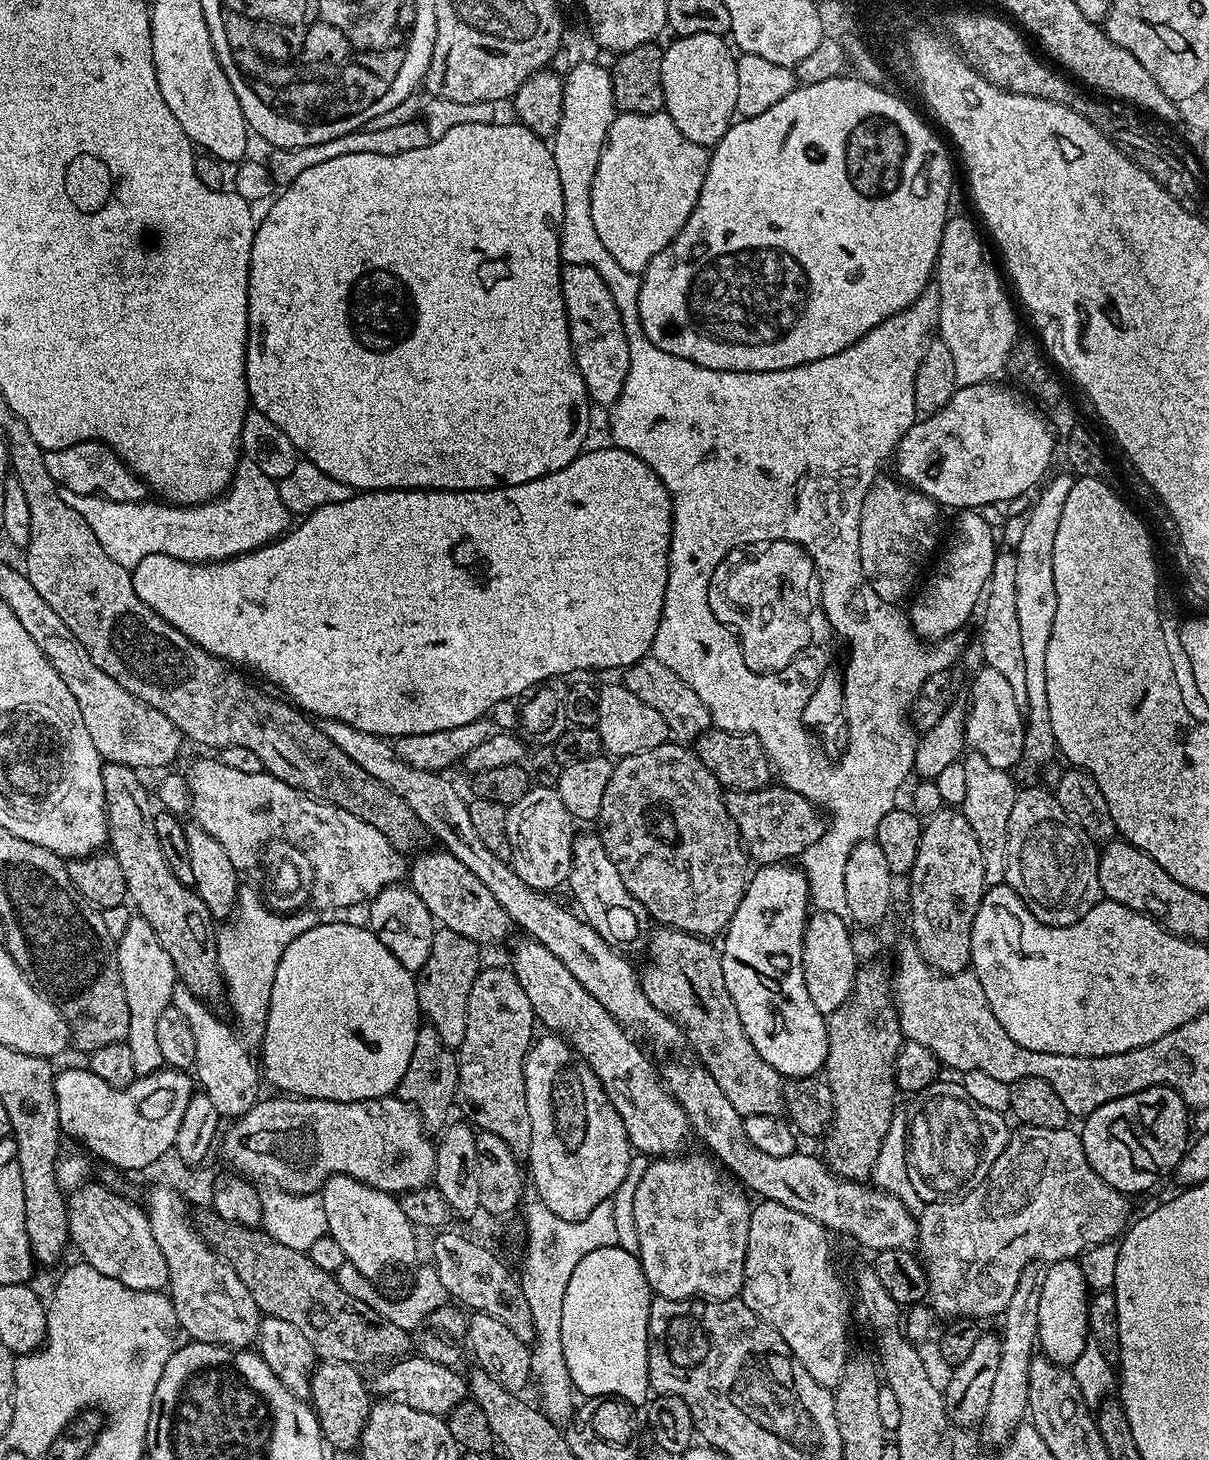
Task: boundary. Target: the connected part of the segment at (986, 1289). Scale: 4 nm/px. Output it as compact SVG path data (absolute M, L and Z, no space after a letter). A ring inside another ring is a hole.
M1020 1126L1017 1129L1017 1132L1015 1129L1009 1135L1008 1145L1005 1146L1002 1154L998 1154L995 1162L985 1171L984 1180L977 1188L970 1190L966 1195L955 1200L939 1204L929 1204L919 1213L916 1244L918 1249L920 1248L920 1252L918 1251L919 1259L922 1261L928 1276L926 1304L932 1312L934 1310L940 1316L948 1316L944 1318L999 1317L1004 1311L1006 1302L1010 1302L1010 1297L1014 1295L1014 1286L1018 1286L1018 1278L1022 1278L1022 1270L1026 1270L1028 1264L1070 1260L1079 1257L1080 1254L1076 1248L1080 1248L1085 1252L1087 1248L1093 1248L1099 1244L1113 1243L1129 1227L1130 1219L1128 1220L1128 1204L1124 1201L1127 1200L1125 1193L1118 1191L1117 1188L1111 1188L1106 1181L1100 1184L1103 1178L1090 1166L1090 1162L1086 1158L1086 1150L1080 1141L1079 1131L1073 1130L1071 1127L1046 1130L1045 1128Z

